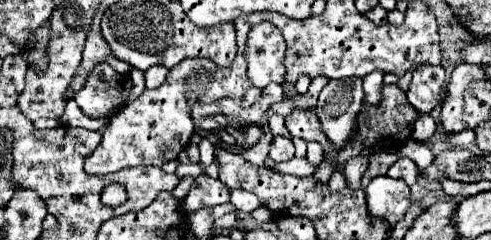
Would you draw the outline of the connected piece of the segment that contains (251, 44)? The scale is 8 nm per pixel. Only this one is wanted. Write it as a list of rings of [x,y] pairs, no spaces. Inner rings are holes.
[[[270,22],[254,26],[246,42],[250,82],[258,88],[264,88],[270,82],[284,84],[286,74],[284,56],[286,56],[286,40],[282,38],[282,32]]]

